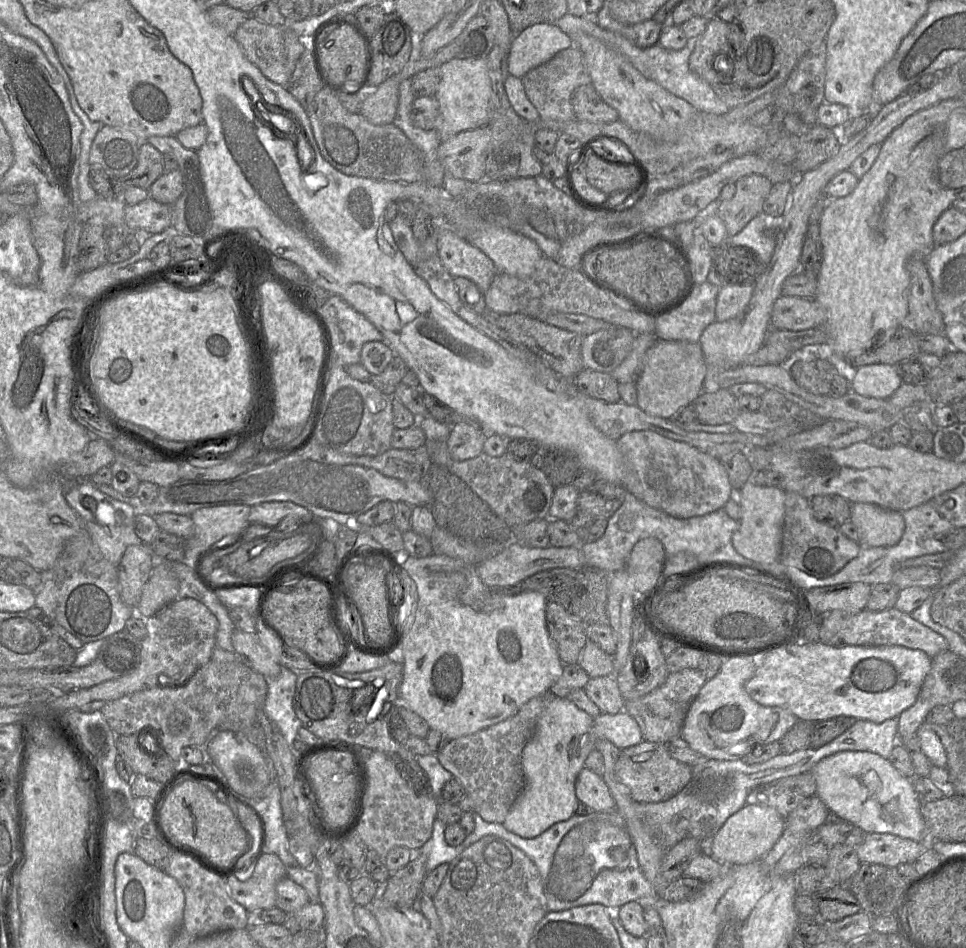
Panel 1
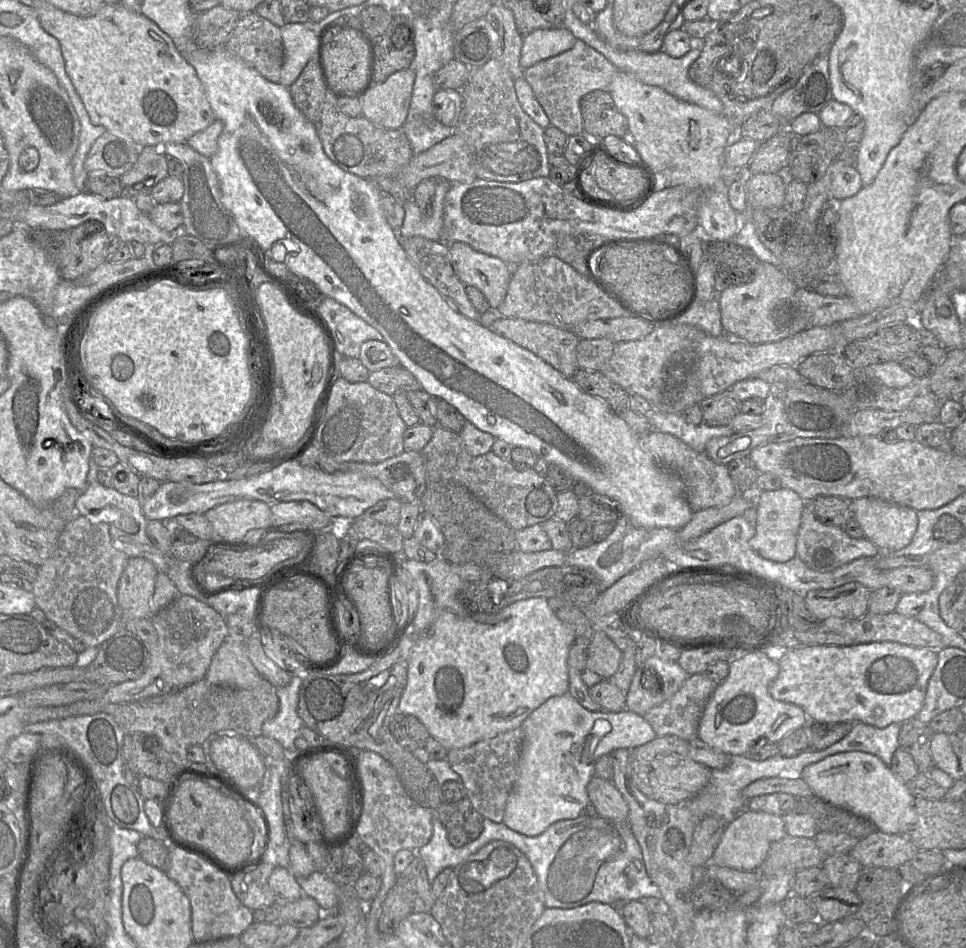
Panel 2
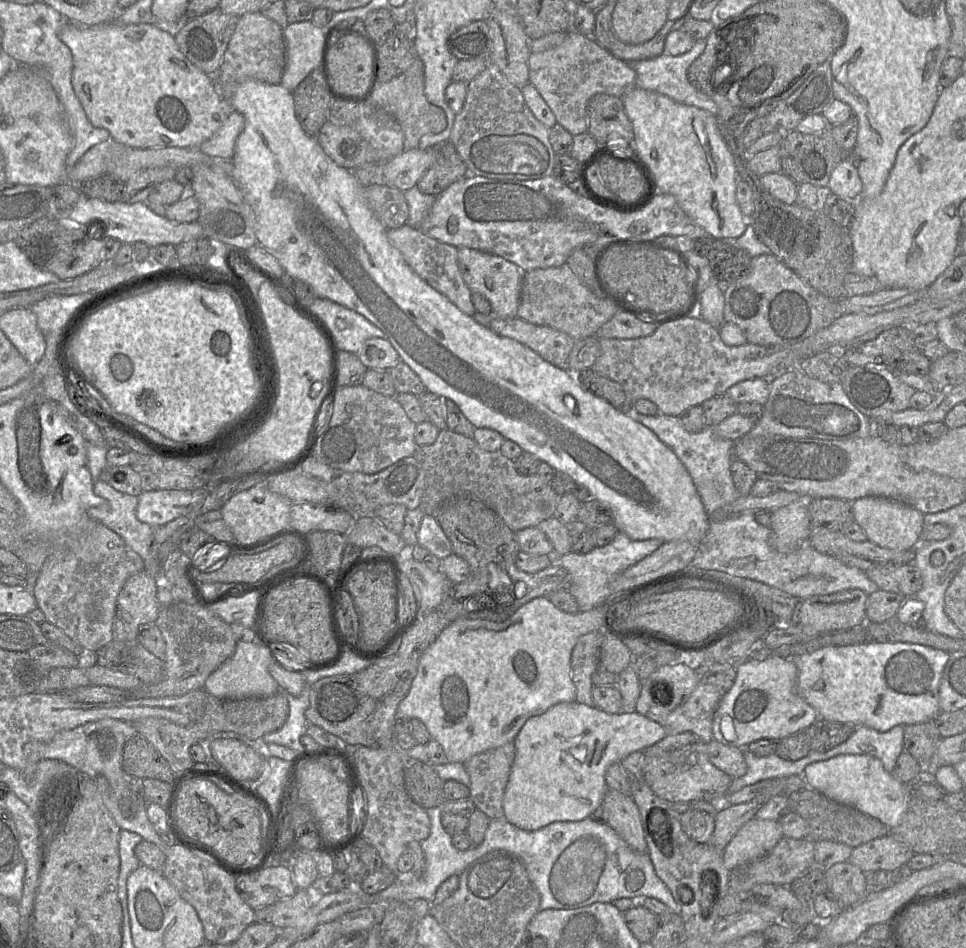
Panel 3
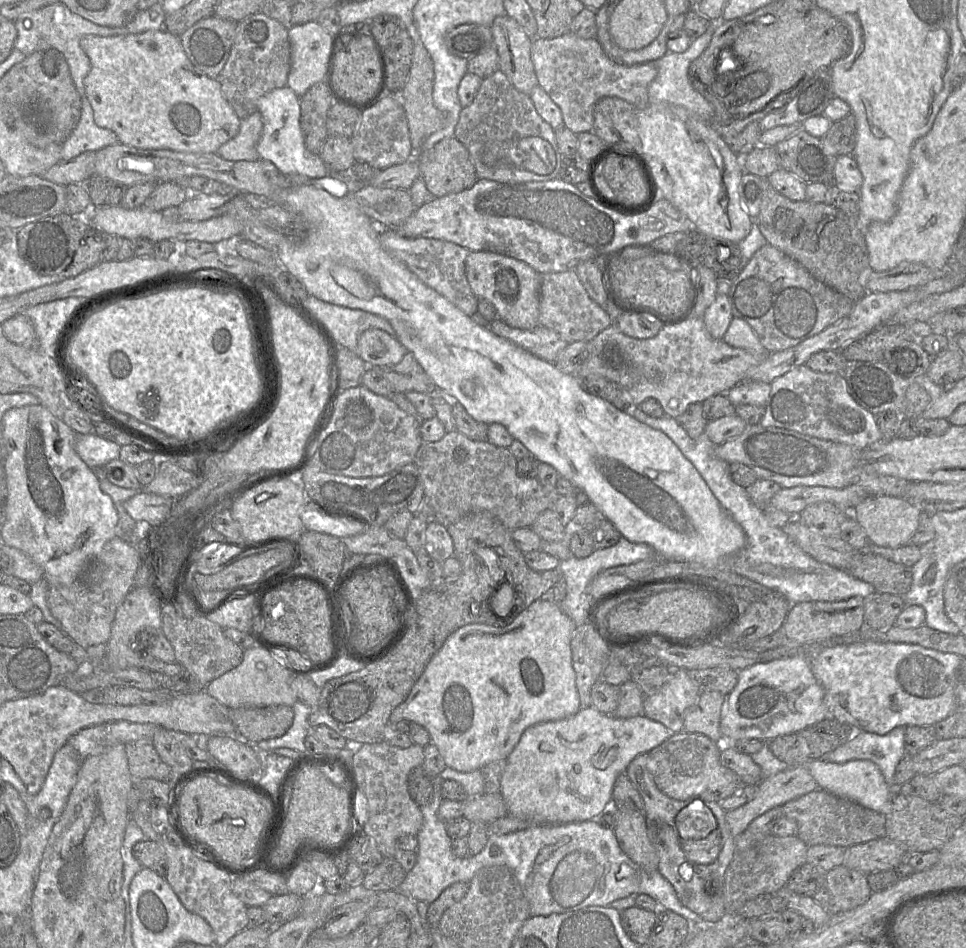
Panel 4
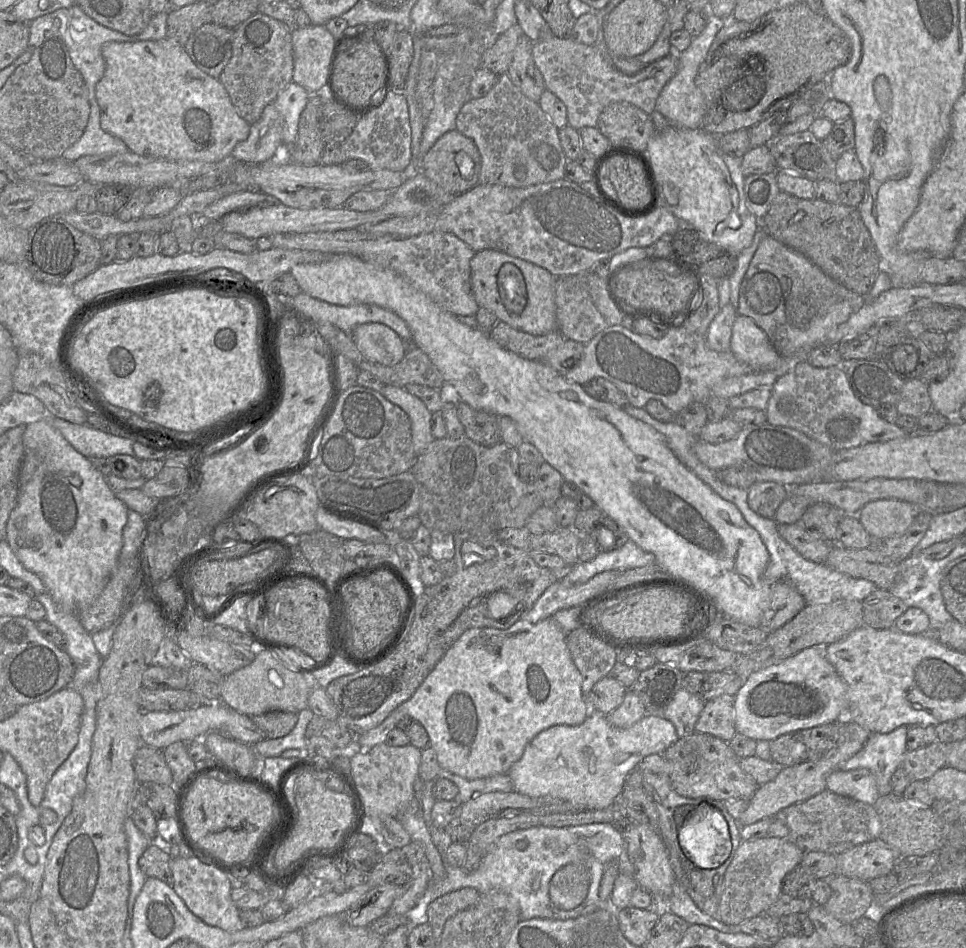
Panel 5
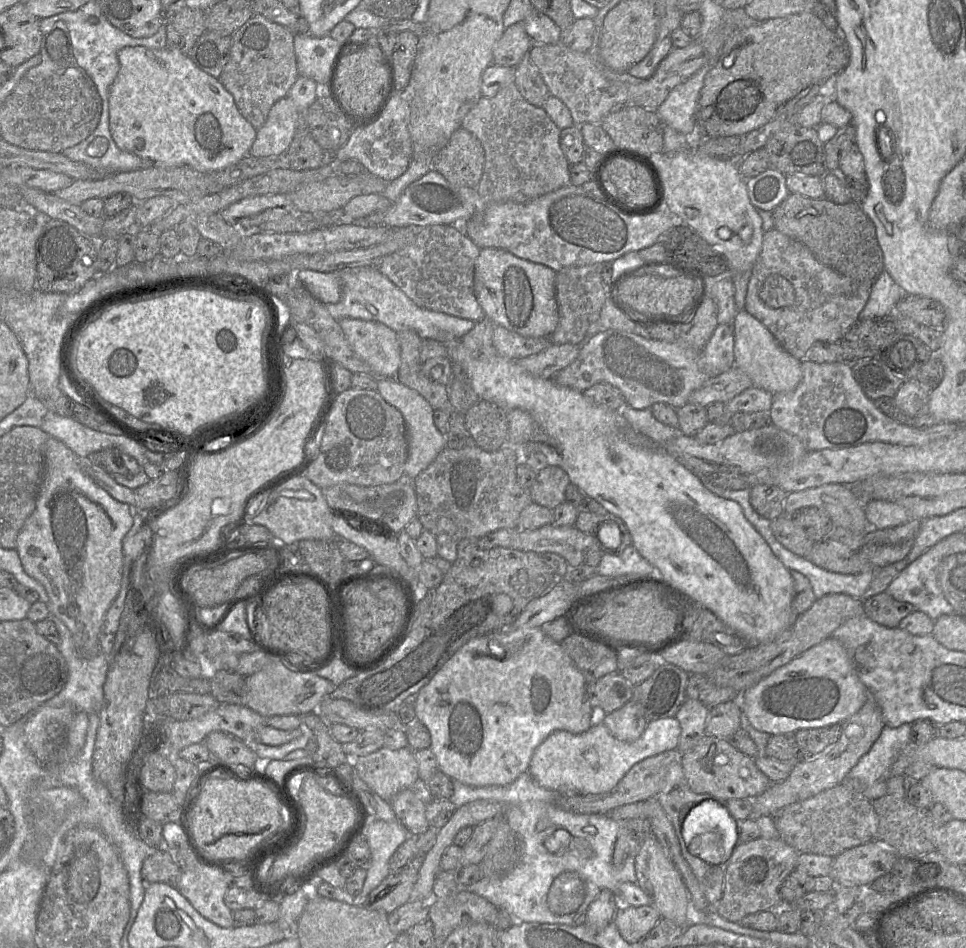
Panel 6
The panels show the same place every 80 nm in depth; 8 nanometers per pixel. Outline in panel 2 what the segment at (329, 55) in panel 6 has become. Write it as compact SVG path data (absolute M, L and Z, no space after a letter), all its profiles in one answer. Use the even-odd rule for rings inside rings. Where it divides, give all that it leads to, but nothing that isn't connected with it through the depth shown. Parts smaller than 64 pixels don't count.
M285 23L280 27L284 45L284 63L280 83L290 87L306 64L317 58L320 30L314 31L303 23Z

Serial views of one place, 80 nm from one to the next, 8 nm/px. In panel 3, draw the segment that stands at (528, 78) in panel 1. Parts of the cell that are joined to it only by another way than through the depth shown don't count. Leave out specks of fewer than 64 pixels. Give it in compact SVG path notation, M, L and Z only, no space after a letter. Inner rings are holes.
M567 31L563 43L555 48L530 53L529 83L535 86L556 117L572 136L588 131L586 105L598 93L623 97L635 87L636 72L632 65L617 59L593 37Z

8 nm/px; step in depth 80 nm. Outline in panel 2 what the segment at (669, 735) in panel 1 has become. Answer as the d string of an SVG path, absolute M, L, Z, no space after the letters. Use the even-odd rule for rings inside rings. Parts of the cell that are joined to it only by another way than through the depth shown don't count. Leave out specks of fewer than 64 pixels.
M704 674L690 675L670 699L650 709L642 717L651 725L658 737L672 735L686 741L697 739L699 721L716 686L717 684Z

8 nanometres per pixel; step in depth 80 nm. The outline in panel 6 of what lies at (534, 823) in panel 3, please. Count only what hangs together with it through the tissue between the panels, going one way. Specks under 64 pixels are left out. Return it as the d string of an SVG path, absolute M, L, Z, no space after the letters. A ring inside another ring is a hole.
M675 717L647 722L642 735L633 742L616 739L603 723L595 723L587 731L580 734L557 730L552 732L535 748L527 772L540 786L560 794L598 794L607 792L613 789L638 762L665 751L676 749L680 733L680 723Z

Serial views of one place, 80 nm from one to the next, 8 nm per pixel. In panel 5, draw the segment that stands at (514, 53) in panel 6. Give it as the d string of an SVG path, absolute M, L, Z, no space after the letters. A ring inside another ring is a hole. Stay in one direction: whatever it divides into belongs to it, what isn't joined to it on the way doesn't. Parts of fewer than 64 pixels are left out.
M518 23L500 34L496 42L482 55L480 67L496 75L507 74L514 50L522 34L524 33Z

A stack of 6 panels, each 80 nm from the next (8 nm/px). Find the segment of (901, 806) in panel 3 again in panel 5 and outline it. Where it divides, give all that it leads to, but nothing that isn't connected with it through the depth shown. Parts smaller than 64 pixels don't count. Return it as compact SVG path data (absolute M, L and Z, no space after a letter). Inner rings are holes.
M865 768L833 771L827 777L826 789L871 805L880 797L874 775Z

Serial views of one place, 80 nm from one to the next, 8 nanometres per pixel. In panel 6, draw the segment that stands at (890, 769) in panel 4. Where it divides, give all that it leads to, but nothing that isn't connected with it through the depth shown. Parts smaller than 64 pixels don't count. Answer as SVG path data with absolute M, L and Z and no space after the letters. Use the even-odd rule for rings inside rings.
M911 725L885 726L870 750L849 771L848 778L859 781L861 793L870 801L888 794L889 769L908 745Z

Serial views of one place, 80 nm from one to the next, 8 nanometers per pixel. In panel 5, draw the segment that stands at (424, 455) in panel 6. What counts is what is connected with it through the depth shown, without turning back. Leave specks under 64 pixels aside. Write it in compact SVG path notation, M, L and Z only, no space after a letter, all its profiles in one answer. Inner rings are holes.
M384 385L379 393L408 415L411 422L414 451L416 456L419 456L435 440L430 425L432 413L429 412L422 400L408 393L403 387Z

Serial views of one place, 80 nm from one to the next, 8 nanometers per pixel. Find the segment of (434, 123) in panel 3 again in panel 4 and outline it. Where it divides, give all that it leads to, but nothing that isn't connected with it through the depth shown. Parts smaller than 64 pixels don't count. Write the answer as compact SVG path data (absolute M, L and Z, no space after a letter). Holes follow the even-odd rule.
M415 24L414 28L409 28L407 30L409 31L413 43L411 68L403 89L400 92L390 93L398 95L401 99L408 123L411 146L413 150L421 151L421 146L426 138L445 126L446 115L435 106L432 97L434 83L433 61L421 41Z

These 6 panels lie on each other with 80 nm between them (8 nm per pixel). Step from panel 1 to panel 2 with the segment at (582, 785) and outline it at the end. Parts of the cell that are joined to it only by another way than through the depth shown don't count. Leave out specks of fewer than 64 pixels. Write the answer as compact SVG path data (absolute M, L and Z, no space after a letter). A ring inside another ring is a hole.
M593 776L587 785L587 794L598 816L609 821L627 821L628 805L611 781Z

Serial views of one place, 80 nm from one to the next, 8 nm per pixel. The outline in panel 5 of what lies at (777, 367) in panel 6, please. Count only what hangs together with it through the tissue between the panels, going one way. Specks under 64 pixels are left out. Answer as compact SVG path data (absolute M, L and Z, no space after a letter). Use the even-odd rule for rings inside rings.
M737 315L732 327L731 352L741 364L772 370L781 359L767 334L749 317Z

